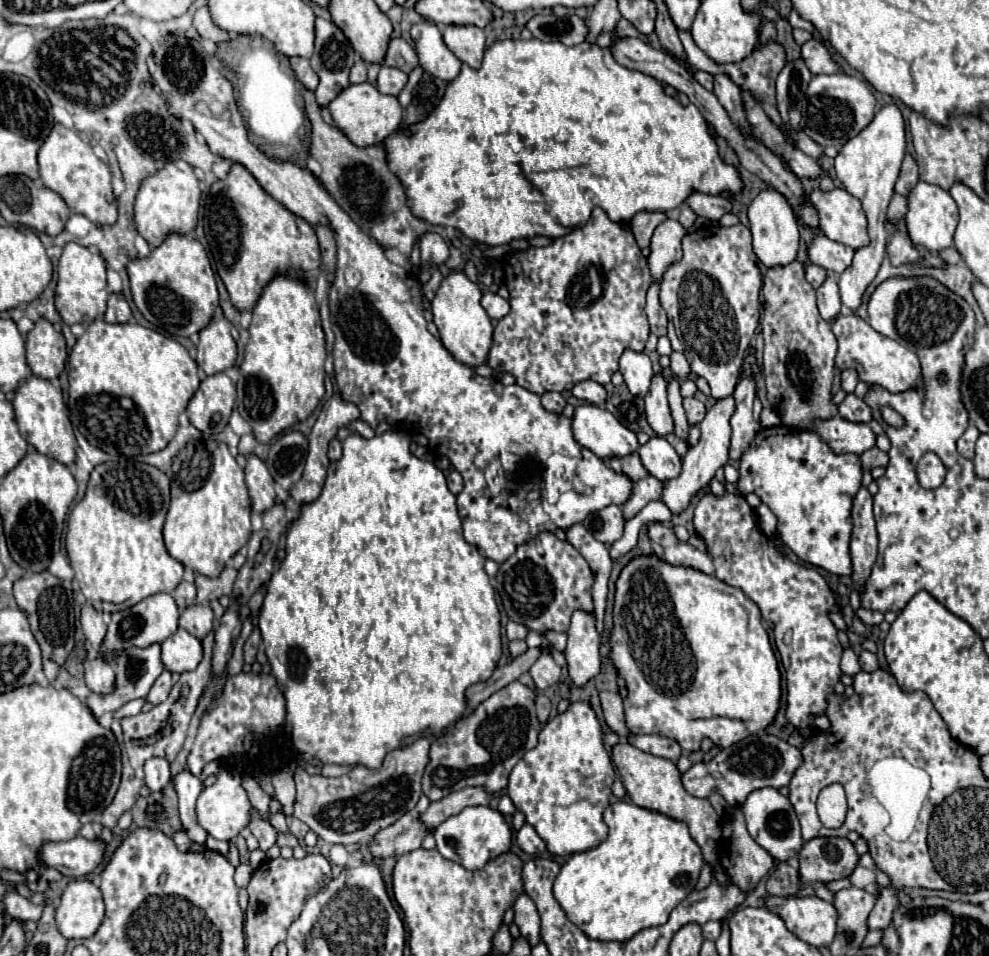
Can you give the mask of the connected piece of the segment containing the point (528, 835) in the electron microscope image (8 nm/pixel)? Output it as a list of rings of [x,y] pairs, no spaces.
[[[525,824],[519,832],[517,832],[517,844],[525,854],[531,856],[541,856],[545,854],[545,842],[537,836],[537,832],[533,830],[531,824]]]

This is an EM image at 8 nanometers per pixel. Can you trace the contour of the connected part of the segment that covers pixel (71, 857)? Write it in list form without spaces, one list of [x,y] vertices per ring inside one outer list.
[[[75,836],[73,840],[65,842],[47,842],[39,850],[41,866],[55,868],[63,876],[81,878],[95,870],[103,856],[103,842],[101,840],[85,840]]]

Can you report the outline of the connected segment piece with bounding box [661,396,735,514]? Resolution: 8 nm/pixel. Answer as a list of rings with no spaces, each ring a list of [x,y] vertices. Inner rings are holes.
[[[733,396],[729,398],[721,398],[717,400],[717,404],[707,412],[707,416],[703,418],[703,422],[699,424],[699,430],[701,430],[701,440],[697,446],[691,446],[689,452],[685,454],[683,458],[683,472],[673,478],[673,480],[667,480],[663,484],[663,492],[661,492],[661,502],[673,512],[673,514],[681,514],[691,498],[705,486],[709,484],[709,480],[715,476],[717,468],[725,466],[727,460],[729,460],[729,438],[731,438],[731,426],[729,426],[729,418],[733,416],[733,410],[735,410],[735,400]]]

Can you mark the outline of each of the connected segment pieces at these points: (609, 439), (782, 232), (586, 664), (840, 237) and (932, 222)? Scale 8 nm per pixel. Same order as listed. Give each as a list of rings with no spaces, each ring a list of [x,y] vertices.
[[[581,404],[575,408],[573,418],[575,440],[589,448],[603,460],[623,458],[639,450],[637,434],[625,428],[611,412],[593,404]]]
[[[767,190],[767,192],[759,192],[759,196],[751,202],[749,206],[749,226],[751,226],[751,234],[753,234],[753,252],[757,254],[757,258],[761,260],[761,264],[765,268],[773,268],[773,266],[787,266],[789,262],[797,260],[797,252],[799,252],[799,222],[789,206],[789,202],[785,200],[785,196],[781,196],[775,190]]]
[[[575,612],[569,628],[569,642],[565,648],[567,670],[573,686],[585,688],[601,670],[599,656],[599,632],[595,630],[595,618],[585,612]]]
[[[835,188],[831,192],[811,192],[809,200],[819,212],[821,232],[853,250],[869,244],[867,218],[861,210],[861,200],[853,198],[847,190]]]
[[[917,182],[917,186],[909,194],[909,210],[907,210],[905,222],[913,244],[927,248],[931,252],[941,252],[953,244],[953,230],[957,228],[957,222],[959,222],[957,204],[953,202],[949,192],[941,190],[941,186]]]

